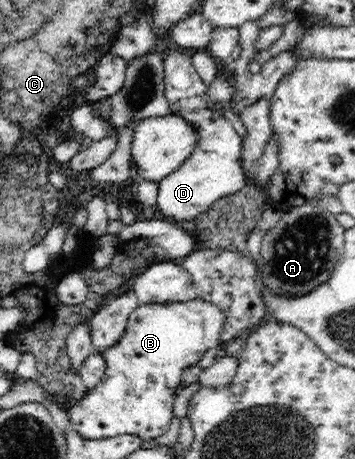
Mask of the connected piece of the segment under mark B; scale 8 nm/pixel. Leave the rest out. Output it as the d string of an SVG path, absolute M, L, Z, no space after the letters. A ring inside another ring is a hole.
M198 298L186 303L169 302L140 306L129 317L125 334L119 342L99 353L106 363L104 378L90 388L87 397L81 399L79 404L66 407L73 429L79 432L79 436L89 439L127 434L136 435L148 442L163 437L174 417L173 401L183 385L183 371L197 365L209 349L221 346L223 322L223 313L217 306Z

